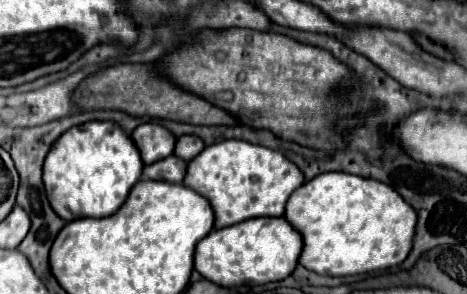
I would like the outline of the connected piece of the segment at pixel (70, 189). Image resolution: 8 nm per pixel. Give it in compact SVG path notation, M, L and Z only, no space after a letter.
M86 122L82 126L70 128L52 144L52 152L48 152L48 160L44 162L44 188L48 188L48 200L52 200L52 208L66 222L78 218L106 218L112 216L128 198L132 186L140 180L144 170L144 162L140 160L140 152L136 144L132 144L130 134L126 134L116 122Z

